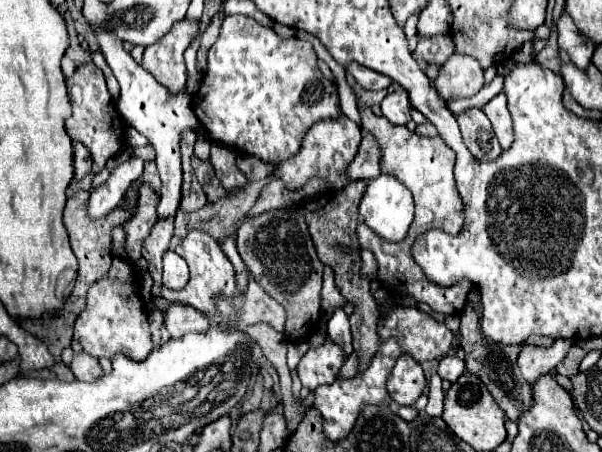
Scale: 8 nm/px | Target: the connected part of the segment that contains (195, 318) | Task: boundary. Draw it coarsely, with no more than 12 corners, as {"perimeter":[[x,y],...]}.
{"perimeter":[[171,303],[165,327],[171,337],[203,333],[209,319],[195,307]]}

